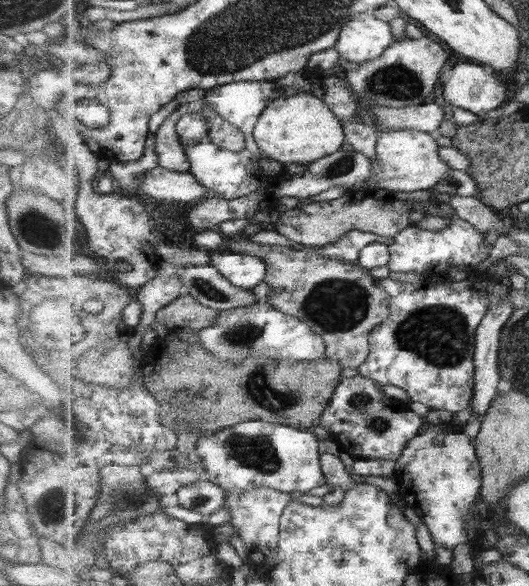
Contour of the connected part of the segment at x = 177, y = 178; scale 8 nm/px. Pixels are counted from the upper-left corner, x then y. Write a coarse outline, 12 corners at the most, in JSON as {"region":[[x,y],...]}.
{"region":[[160,165],[141,179],[157,200],[200,202],[212,189]]}

